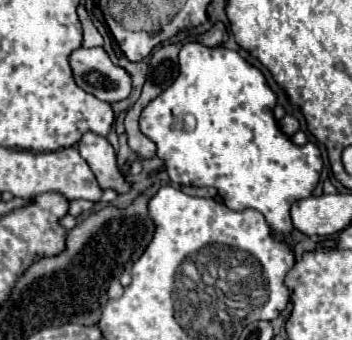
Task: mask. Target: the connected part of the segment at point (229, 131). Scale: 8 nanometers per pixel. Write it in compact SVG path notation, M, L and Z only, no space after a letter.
M192 41L182 45L178 67L180 73L174 83L150 101L140 115L140 131L156 143L156 157L164 161L170 181L176 185L214 187L228 209L256 209L264 215L274 237L288 237L294 231L290 223L292 203L310 197L320 179L324 163L318 145L294 145L278 127L274 119L274 107L278 101L276 93L268 87L264 73L250 65L238 51L222 45L206 47Z

